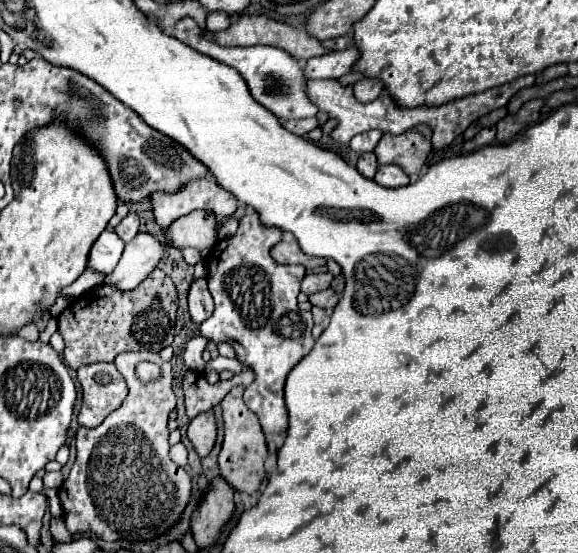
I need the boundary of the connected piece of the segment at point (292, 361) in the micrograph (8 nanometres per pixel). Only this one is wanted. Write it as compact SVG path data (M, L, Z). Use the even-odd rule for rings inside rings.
M257 213L241 219L233 237L217 243L207 255L209 291L215 301L215 311L199 329L201 335L215 343L229 343L237 351L237 359L255 373L255 381L245 389L247 407L259 417L267 435L287 429L287 407L283 385L289 371L313 349L311 311L301 311L297 305L299 285L307 269L301 265L275 263L269 249L281 241L277 227L261 227Z

